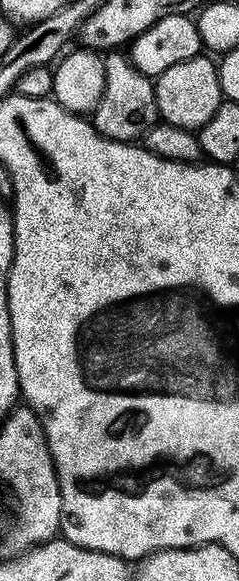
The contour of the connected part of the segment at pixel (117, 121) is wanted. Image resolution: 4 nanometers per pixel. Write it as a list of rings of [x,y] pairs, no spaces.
[[[120,51],[109,52],[105,57],[105,87],[100,105],[91,114],[94,128],[102,136],[121,143],[137,142],[159,120],[158,103],[155,101],[151,78],[141,74],[129,58]]]

